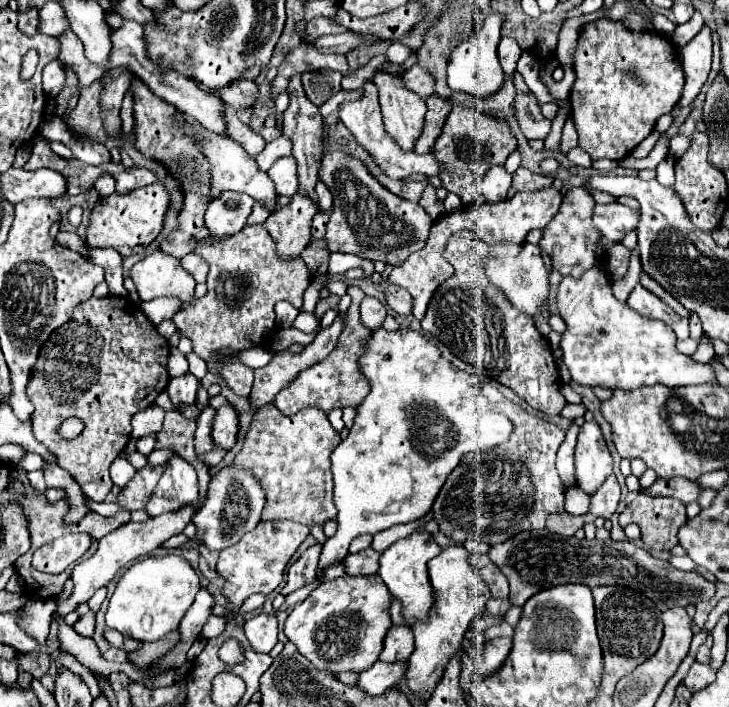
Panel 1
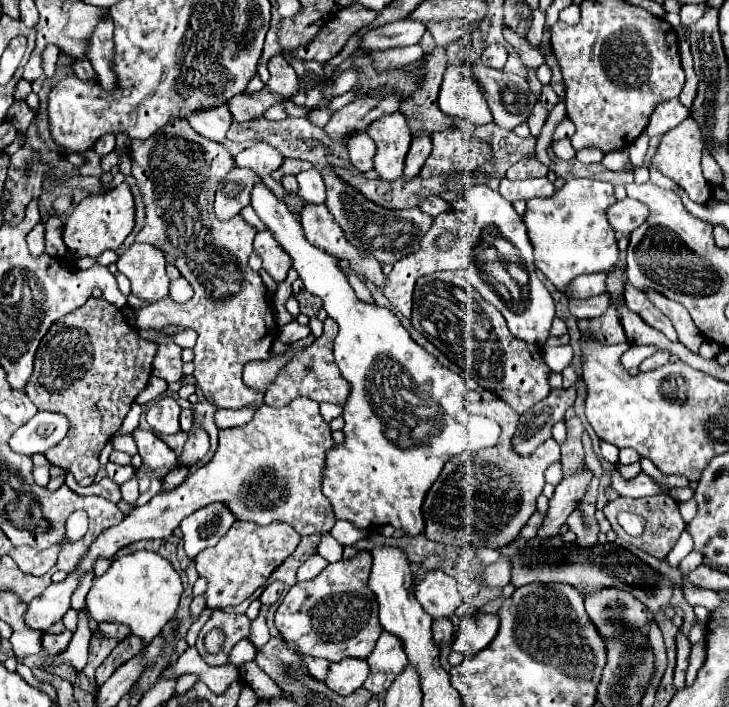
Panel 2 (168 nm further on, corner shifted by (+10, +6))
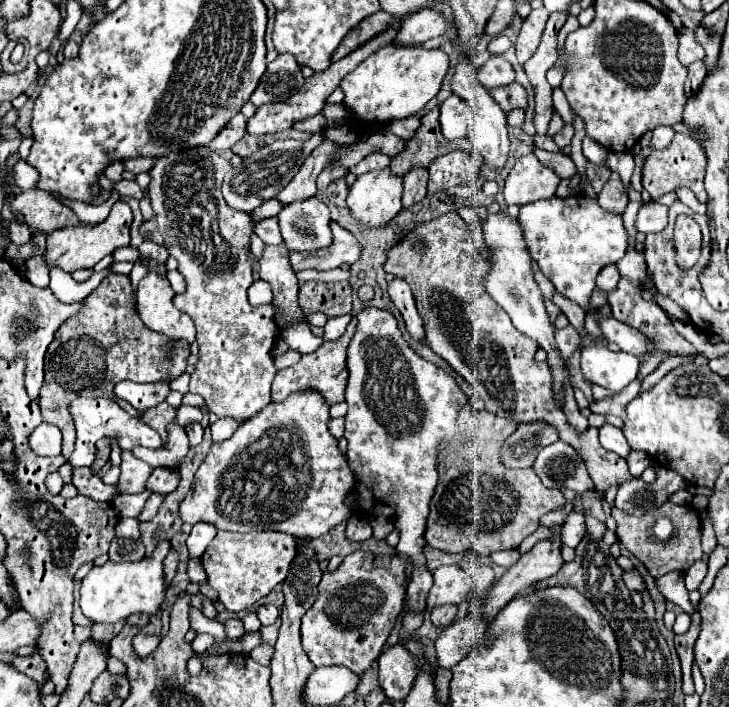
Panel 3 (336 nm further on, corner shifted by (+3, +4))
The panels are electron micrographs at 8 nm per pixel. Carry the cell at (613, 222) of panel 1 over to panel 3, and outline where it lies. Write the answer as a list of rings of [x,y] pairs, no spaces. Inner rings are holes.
[[[646,203],[638,211],[634,227],[640,233],[656,233],[664,229],[666,223],[668,223],[668,207],[658,203]]]

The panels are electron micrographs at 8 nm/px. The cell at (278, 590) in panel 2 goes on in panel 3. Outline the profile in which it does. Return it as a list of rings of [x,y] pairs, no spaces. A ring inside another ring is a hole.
[[[274,603],[260,605],[258,611],[256,611],[256,615],[258,615],[258,619],[260,619],[262,625],[272,625],[276,621],[276,617],[278,617],[278,609],[276,609]]]

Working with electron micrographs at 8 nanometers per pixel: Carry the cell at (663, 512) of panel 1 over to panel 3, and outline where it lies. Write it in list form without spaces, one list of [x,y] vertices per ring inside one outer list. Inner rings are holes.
[[[666,501],[660,509],[654,509],[652,513],[646,513],[644,517],[632,517],[632,515],[626,515],[622,513],[620,509],[612,509],[612,517],[616,519],[618,527],[616,527],[616,535],[618,535],[618,541],[632,553],[636,555],[646,567],[648,571],[652,573],[652,577],[662,577],[670,571],[686,571],[694,561],[702,559],[704,553],[702,553],[702,545],[700,545],[700,535],[702,535],[702,529],[700,529],[700,517],[698,517],[698,511],[694,507],[688,507],[688,505],[676,505],[672,501]],[[660,517],[668,517],[672,523],[674,523],[674,533],[668,541],[658,541],[652,533],[652,527],[654,523],[660,519]]]

